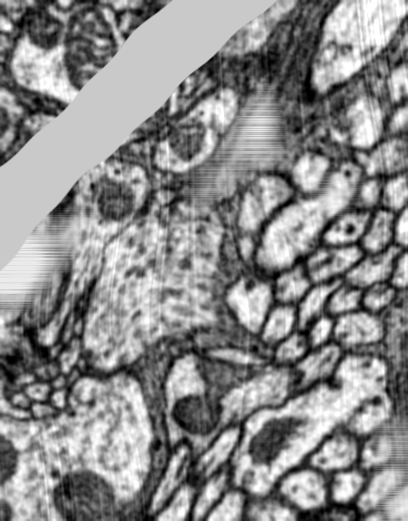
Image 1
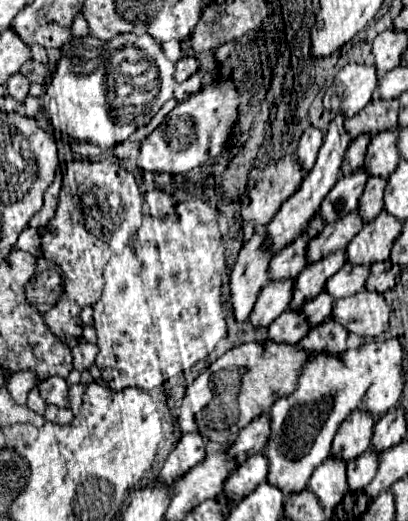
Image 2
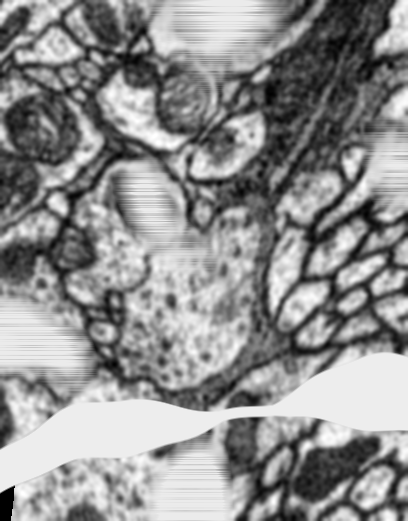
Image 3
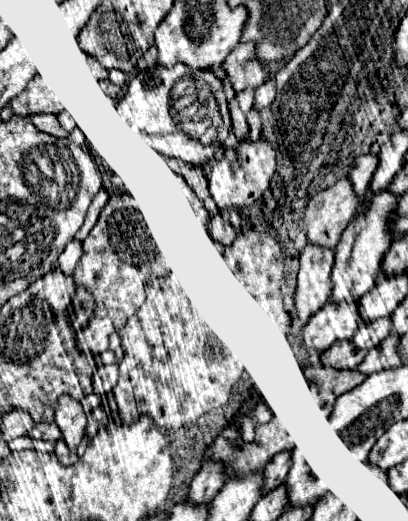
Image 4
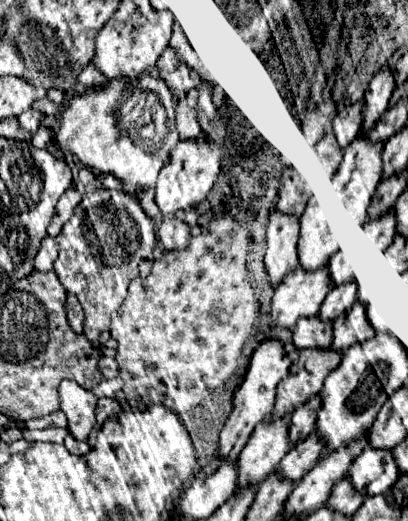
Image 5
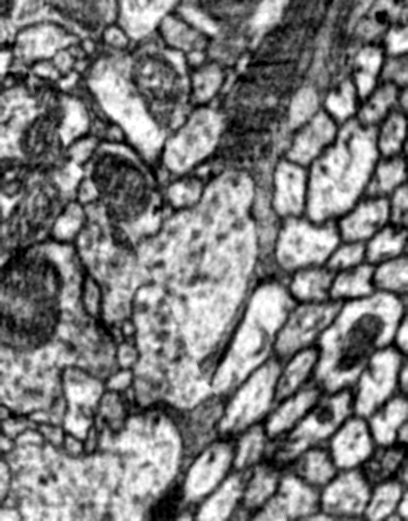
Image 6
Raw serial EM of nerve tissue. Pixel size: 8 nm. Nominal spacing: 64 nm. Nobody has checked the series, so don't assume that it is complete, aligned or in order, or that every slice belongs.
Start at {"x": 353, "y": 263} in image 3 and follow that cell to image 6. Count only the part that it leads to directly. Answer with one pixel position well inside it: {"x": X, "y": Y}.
{"x": 372, "y": 214}

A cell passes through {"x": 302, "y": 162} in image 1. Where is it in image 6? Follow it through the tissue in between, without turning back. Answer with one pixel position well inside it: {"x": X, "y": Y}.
{"x": 341, "y": 102}

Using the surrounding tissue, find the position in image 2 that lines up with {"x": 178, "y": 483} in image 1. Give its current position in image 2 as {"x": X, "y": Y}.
{"x": 185, "y": 474}

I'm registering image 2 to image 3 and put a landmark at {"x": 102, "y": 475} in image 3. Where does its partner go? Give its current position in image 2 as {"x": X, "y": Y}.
{"x": 96, "y": 440}

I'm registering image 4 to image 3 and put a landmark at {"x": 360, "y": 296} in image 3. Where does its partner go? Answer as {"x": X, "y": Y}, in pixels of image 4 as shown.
{"x": 377, "y": 337}

